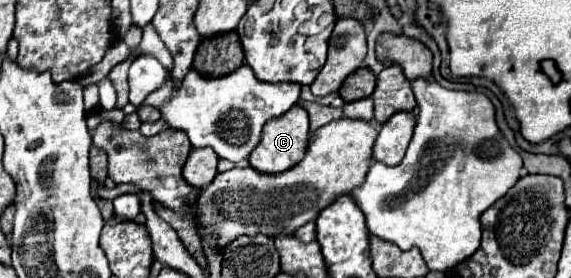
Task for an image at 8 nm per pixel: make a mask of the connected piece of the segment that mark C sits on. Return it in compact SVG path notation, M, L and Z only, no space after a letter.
M299 105L295 109L289 109L283 117L277 117L275 121L269 121L267 127L263 127L263 139L261 143L251 151L249 161L251 167L261 173L281 173L301 161L305 147L309 139L309 117L307 111L303 111Z

